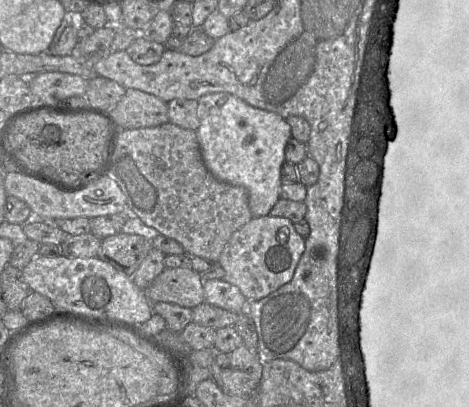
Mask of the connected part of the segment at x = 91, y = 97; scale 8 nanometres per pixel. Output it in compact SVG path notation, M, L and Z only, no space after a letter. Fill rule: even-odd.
M93 75L88 79L85 92L86 105L111 110L123 97L126 89L117 82L105 77Z

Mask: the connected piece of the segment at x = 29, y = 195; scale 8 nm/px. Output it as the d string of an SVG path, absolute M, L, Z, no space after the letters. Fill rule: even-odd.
M16 172L4 174L6 194L14 196L28 205L33 218L41 220L94 218L103 215L126 213L126 198L116 181L103 175L87 188L77 192L62 192L55 187Z

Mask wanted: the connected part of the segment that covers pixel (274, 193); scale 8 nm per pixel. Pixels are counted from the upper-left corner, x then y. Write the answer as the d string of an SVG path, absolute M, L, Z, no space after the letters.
M226 92L205 94L197 102L199 127L196 134L206 168L217 179L231 185L242 186L247 190L249 209L253 217L269 215L272 207L280 199L282 185L280 172L285 163L285 147L292 137L290 125L280 115L253 107Z

